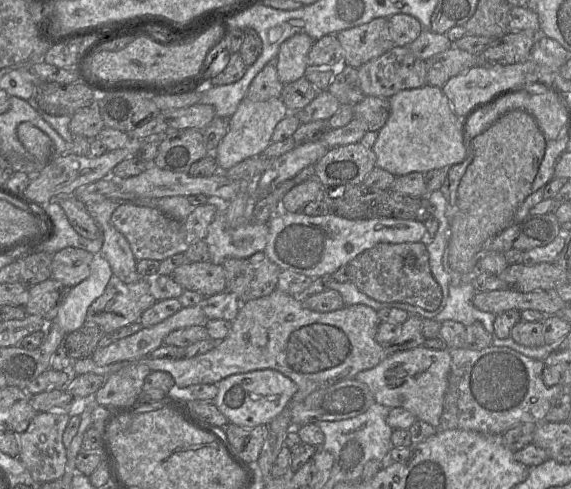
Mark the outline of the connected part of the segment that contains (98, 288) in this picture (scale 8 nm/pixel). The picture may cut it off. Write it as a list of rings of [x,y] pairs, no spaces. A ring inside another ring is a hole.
[[[94,254],[89,277],[69,289],[54,322],[65,333],[80,329],[86,323],[88,308],[103,294],[112,275],[109,262]]]

